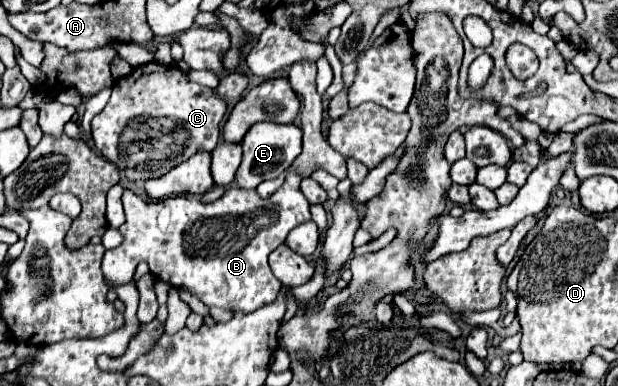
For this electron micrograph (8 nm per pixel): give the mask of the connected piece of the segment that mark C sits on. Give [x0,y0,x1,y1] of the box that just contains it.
[91,63,227,181]

